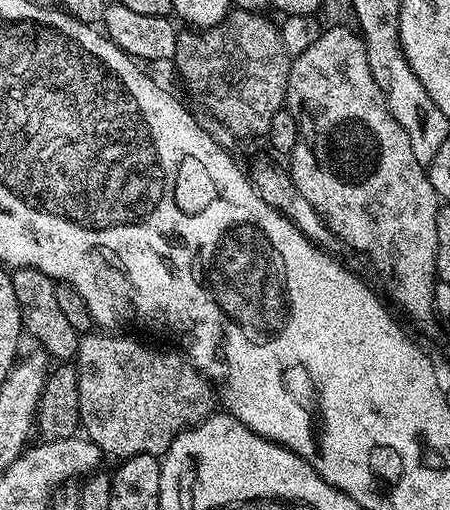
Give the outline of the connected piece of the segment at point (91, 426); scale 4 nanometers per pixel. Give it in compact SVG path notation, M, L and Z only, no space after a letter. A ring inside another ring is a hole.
M94 329L78 340L76 380L80 427L85 438L92 440L102 450L103 456L115 455L118 461L130 459L134 455L161 457L183 431L189 431L197 423L203 423L207 417L215 414L216 387L185 354L177 355L174 351L157 351L154 347L145 347L140 340L126 334L130 333Z

